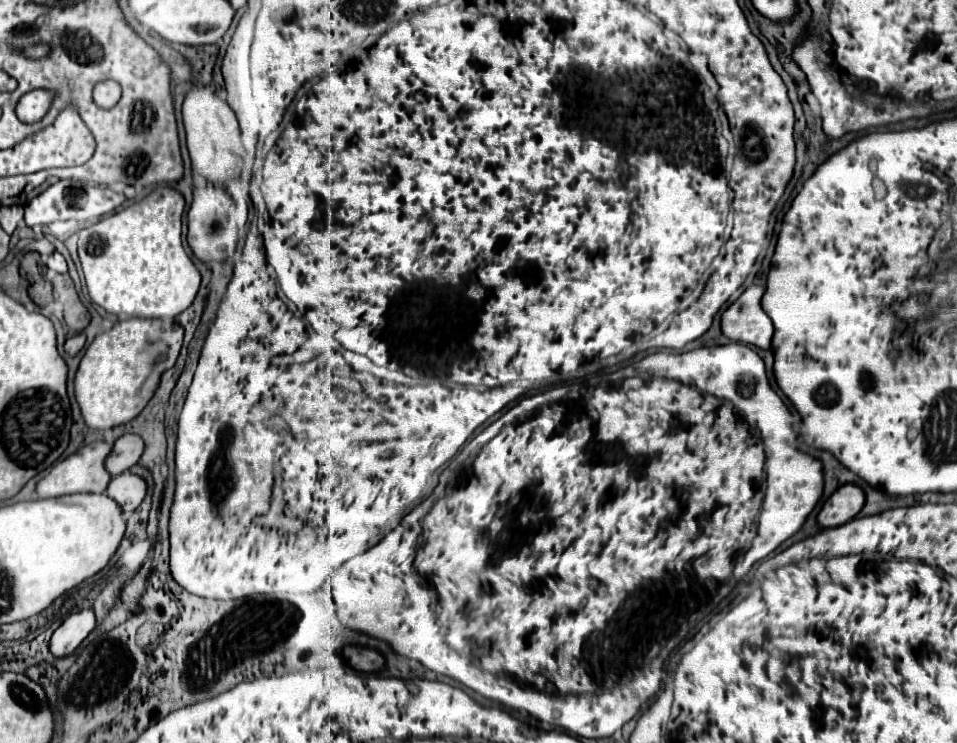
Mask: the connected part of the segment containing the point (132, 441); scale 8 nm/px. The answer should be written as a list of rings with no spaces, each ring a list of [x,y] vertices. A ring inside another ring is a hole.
[[[124,434],[114,444],[114,450],[108,456],[108,460],[106,460],[106,470],[112,476],[116,476],[116,474],[132,468],[140,460],[142,452],[144,452],[142,436],[138,436],[138,434]]]

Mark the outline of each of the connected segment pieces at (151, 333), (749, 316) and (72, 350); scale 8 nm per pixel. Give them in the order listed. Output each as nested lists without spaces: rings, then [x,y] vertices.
[[[166,318],[122,320],[122,322],[116,322],[110,332],[102,332],[100,336],[96,336],[94,342],[88,346],[80,362],[80,368],[76,372],[76,400],[80,404],[86,424],[96,430],[106,430],[136,418],[142,412],[142,408],[148,404],[148,400],[154,396],[160,384],[162,372],[174,366],[182,348],[182,338],[184,338],[184,328],[176,320],[166,320]]]
[[[750,286],[722,314],[722,332],[730,340],[758,346],[764,350],[770,348],[774,326],[770,316],[760,306],[762,296],[764,296],[764,286]]]
[[[80,332],[80,334],[76,334],[76,336],[72,336],[72,338],[68,338],[66,340],[66,344],[64,344],[64,348],[66,348],[66,352],[68,354],[78,354],[82,348],[84,348],[84,342],[86,342],[86,336]]]

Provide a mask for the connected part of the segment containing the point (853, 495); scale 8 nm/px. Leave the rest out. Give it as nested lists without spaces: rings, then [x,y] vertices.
[[[844,484],[830,496],[830,506],[826,500],[824,508],[818,514],[818,524],[822,528],[842,526],[862,510],[864,502],[866,502],[866,494],[860,486]]]

